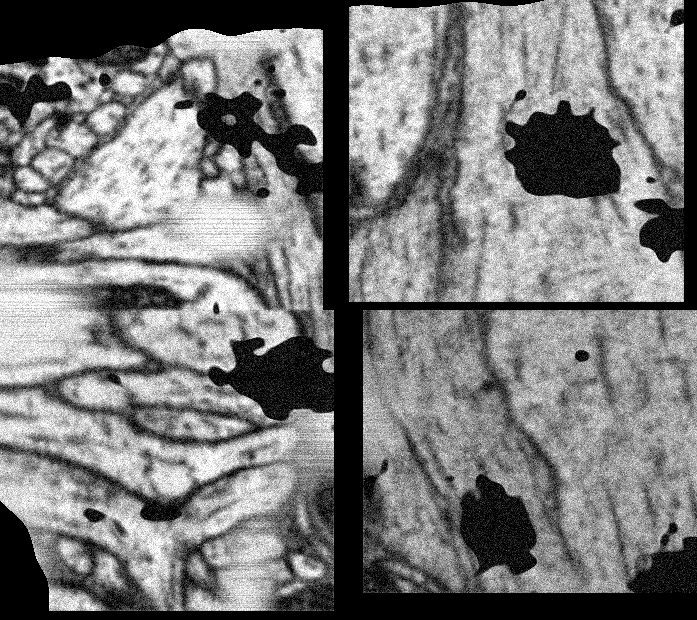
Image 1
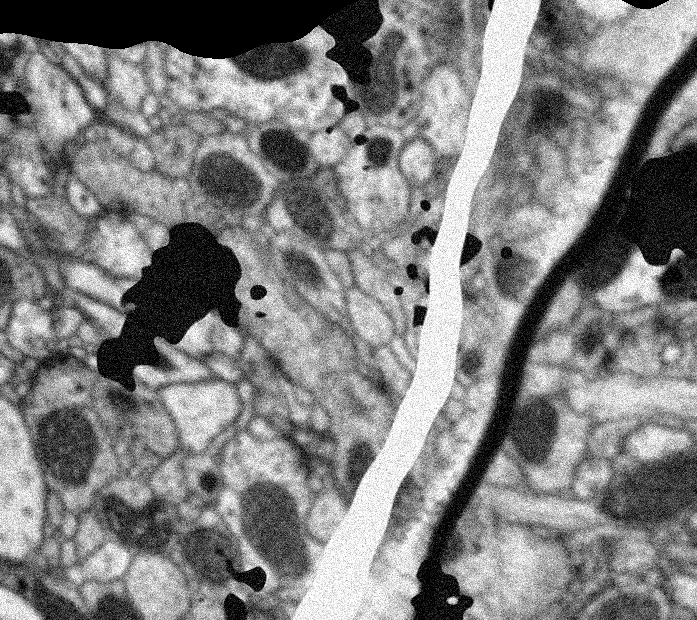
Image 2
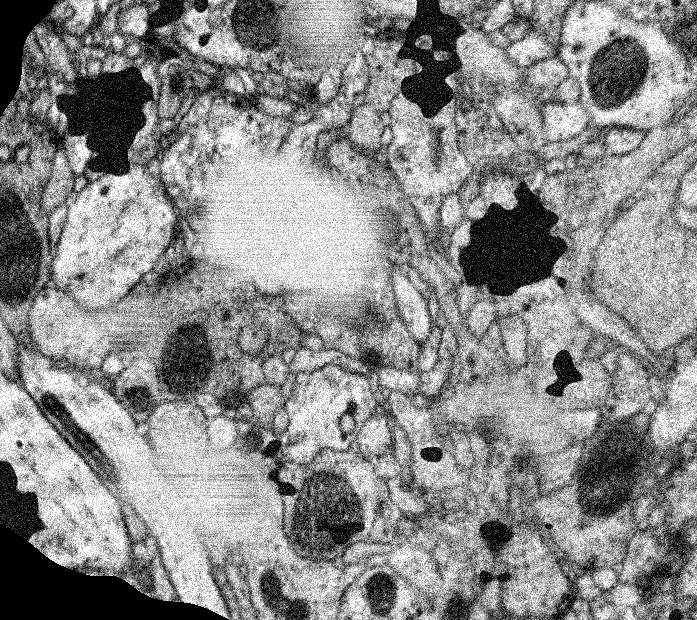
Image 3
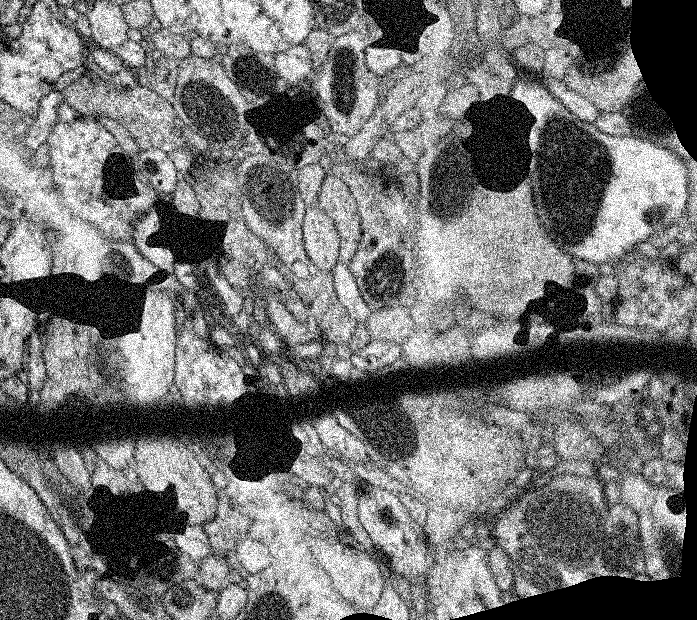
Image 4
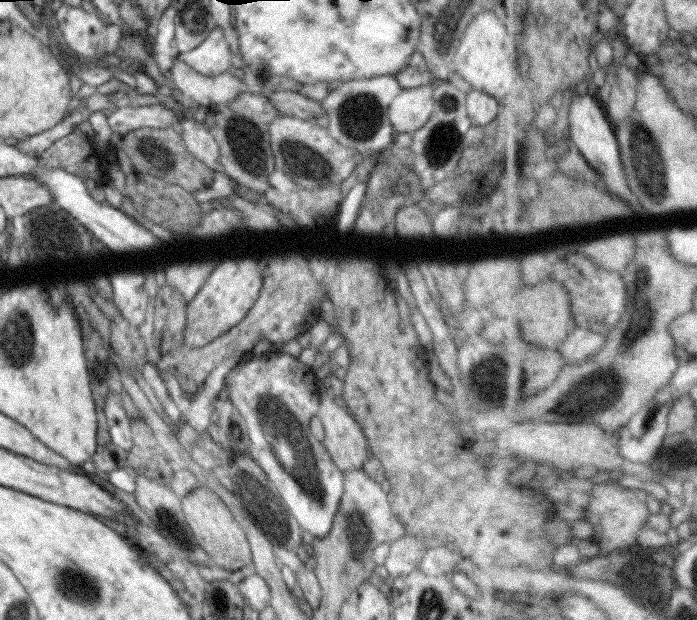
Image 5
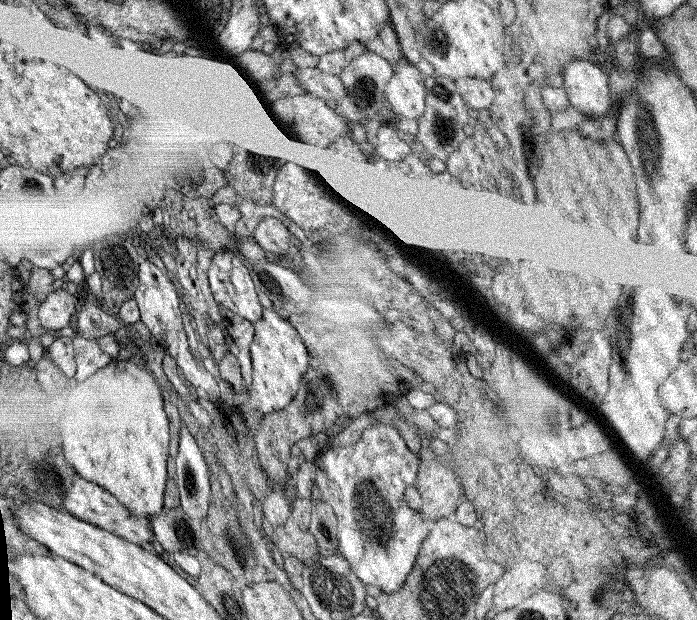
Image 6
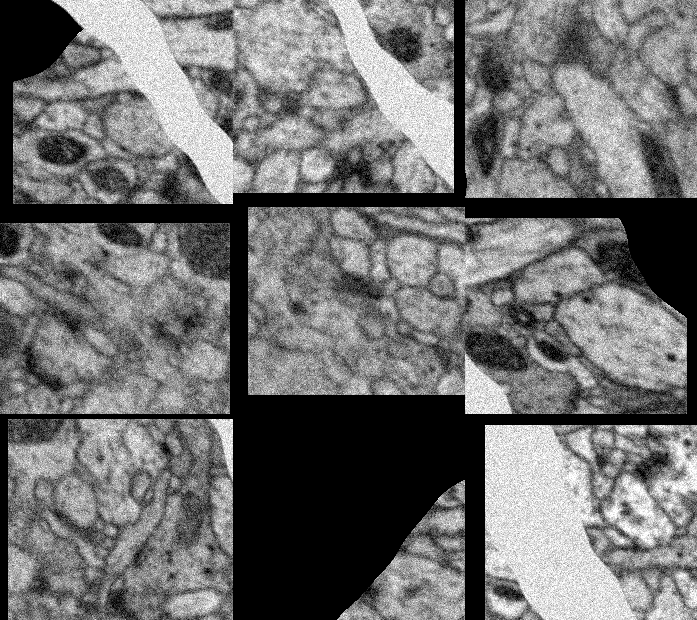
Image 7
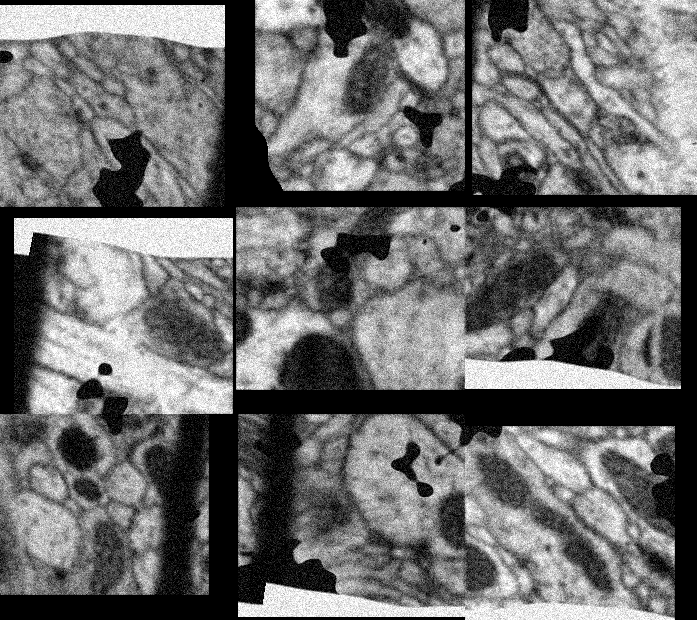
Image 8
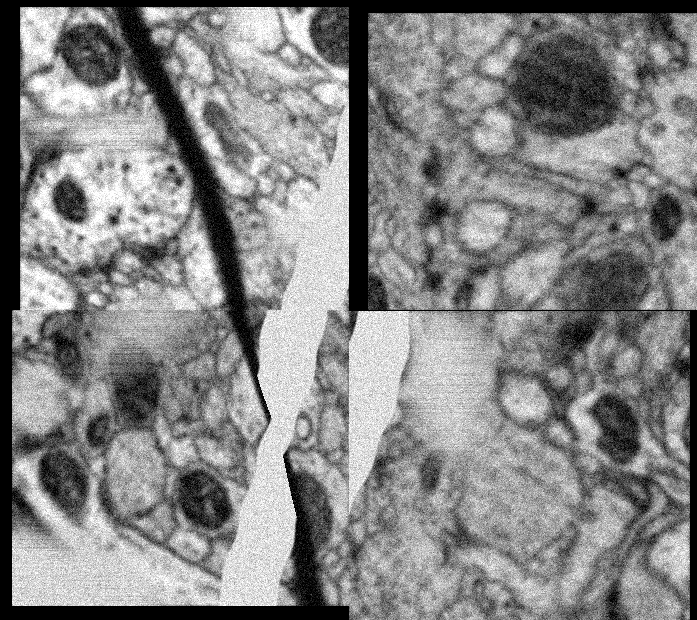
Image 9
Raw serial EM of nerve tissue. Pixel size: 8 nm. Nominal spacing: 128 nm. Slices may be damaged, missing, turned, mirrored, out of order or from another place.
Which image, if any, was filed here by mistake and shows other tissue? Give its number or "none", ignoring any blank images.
1

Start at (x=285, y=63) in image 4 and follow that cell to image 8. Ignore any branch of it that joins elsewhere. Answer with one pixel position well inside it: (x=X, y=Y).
(x=125, y=485)

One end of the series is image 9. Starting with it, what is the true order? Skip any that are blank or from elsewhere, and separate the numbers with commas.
9, 3, 7, 6, 5, 8, 2, 4

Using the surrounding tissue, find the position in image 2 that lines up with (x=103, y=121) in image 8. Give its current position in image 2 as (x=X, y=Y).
(x=383, y=342)

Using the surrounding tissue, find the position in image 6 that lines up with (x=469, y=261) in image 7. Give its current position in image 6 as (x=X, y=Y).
(x=192, y=608)

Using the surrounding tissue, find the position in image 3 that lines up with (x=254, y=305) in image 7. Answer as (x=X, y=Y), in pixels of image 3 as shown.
(x=584, y=358)

